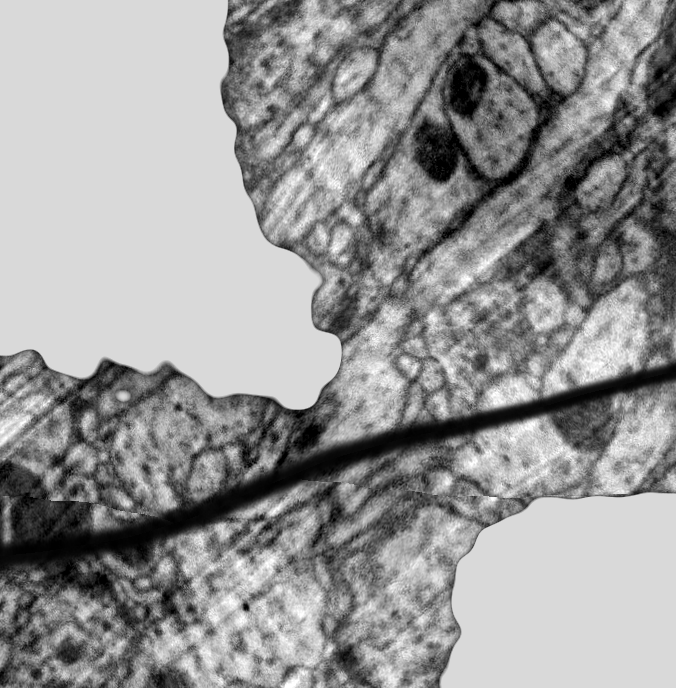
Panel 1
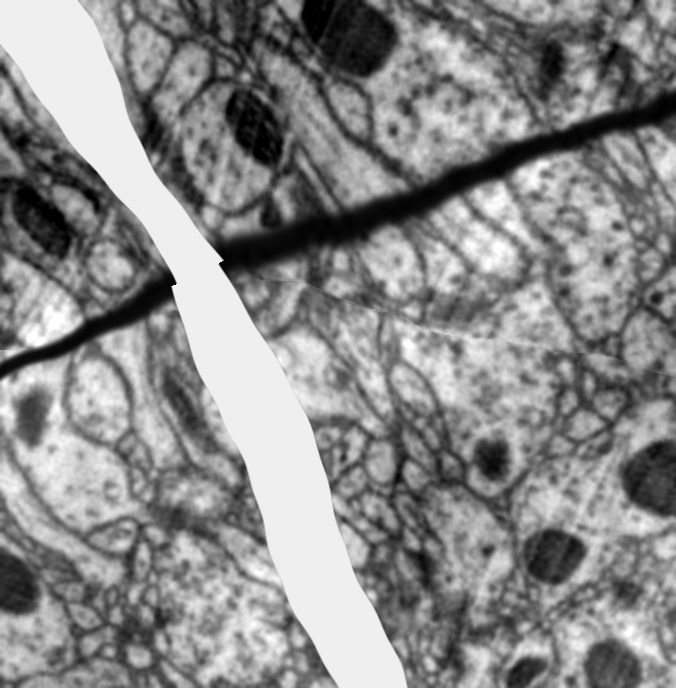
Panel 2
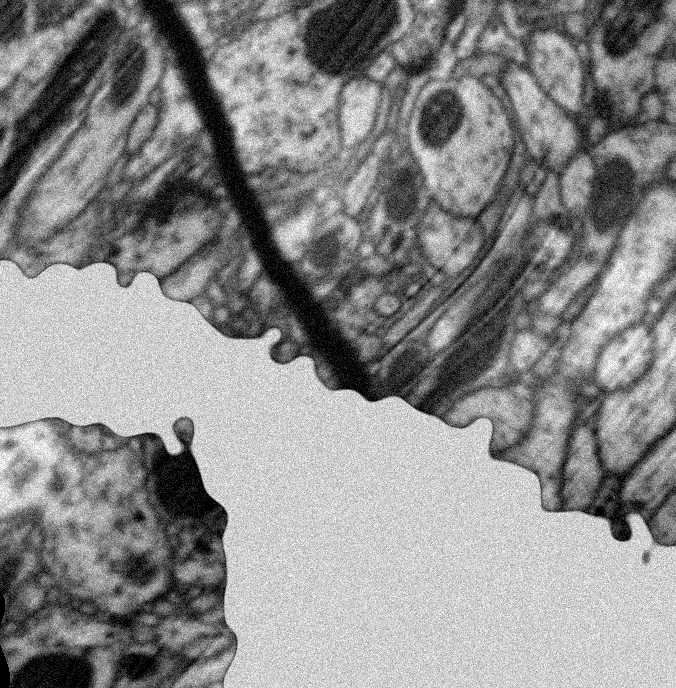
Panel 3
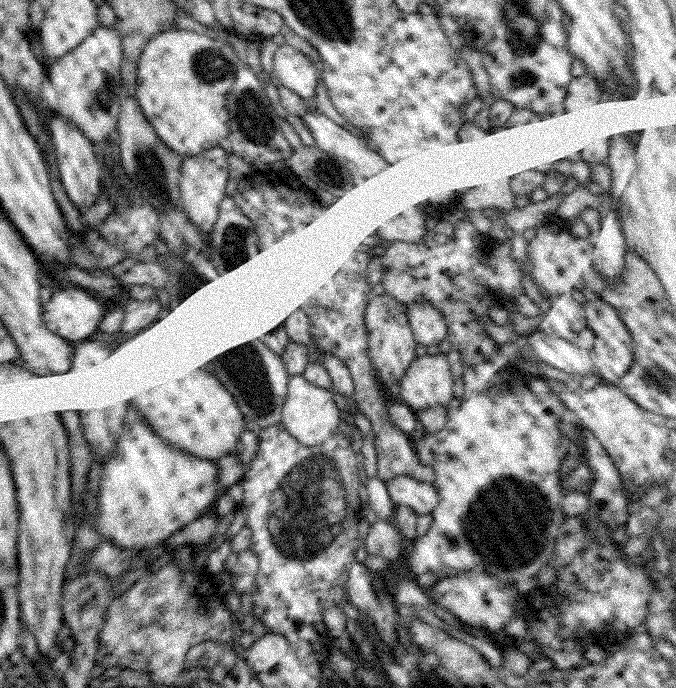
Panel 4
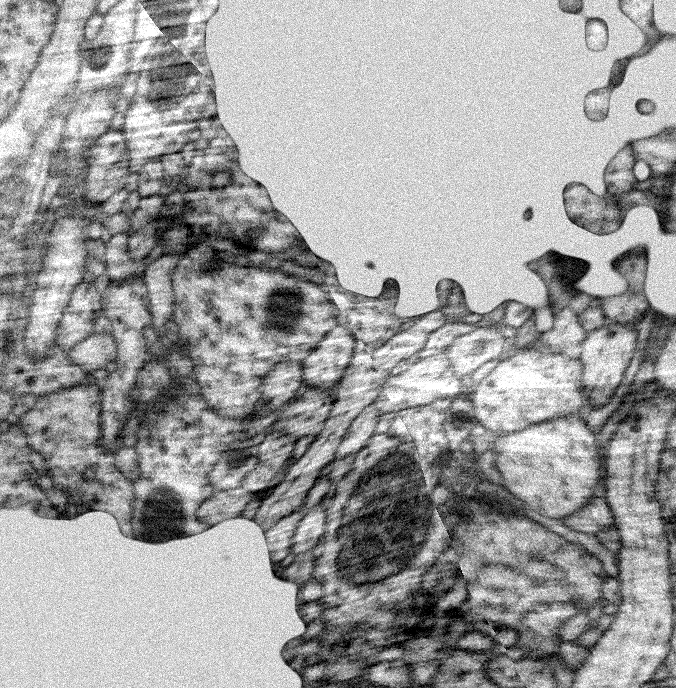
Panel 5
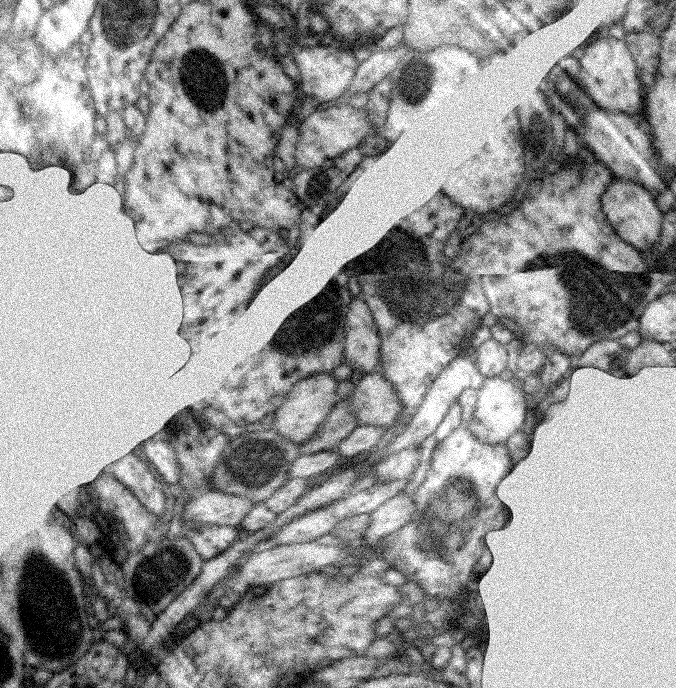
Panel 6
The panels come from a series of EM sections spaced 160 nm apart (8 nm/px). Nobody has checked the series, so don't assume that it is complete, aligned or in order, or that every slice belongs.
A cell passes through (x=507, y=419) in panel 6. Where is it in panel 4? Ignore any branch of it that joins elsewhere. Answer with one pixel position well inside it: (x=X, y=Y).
(x=311, y=418)

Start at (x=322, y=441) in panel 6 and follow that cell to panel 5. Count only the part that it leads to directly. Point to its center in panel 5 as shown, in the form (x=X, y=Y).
(x=273, y=451)

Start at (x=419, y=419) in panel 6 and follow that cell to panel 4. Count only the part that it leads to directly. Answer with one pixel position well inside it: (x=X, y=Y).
(x=296, y=327)

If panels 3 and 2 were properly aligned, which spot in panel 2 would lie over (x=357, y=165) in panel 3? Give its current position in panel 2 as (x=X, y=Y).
(x=349, y=175)

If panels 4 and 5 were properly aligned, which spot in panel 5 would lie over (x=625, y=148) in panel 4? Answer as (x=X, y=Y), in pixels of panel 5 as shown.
(x=73, y=187)

